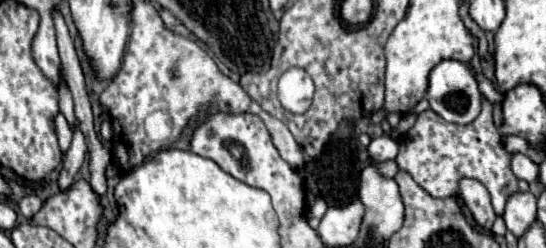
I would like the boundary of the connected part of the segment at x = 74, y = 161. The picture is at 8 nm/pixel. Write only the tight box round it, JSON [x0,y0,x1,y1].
[58,120,86,190]

